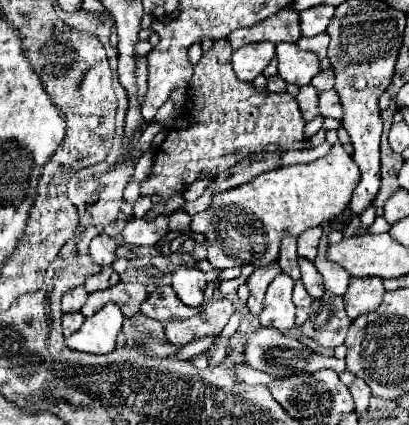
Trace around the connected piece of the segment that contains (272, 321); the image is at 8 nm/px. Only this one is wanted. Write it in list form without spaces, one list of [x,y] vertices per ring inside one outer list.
[[[283,272],[275,276],[275,280],[267,288],[263,310],[259,314],[261,326],[277,328],[283,334],[287,334],[295,326],[295,306],[291,300],[293,284],[293,278],[285,276]]]

